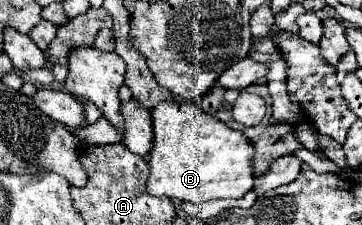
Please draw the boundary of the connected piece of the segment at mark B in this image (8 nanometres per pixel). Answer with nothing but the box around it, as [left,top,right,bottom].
[147,102,255,202]

